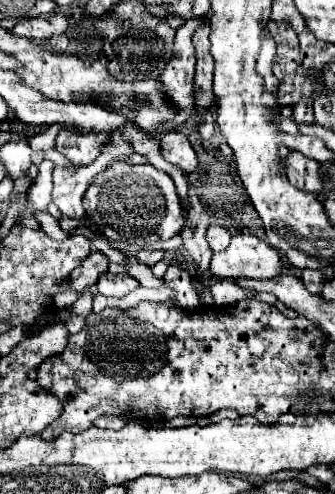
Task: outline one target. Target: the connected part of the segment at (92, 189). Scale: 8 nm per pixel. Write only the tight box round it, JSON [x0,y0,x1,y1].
[84,165,186,245]

